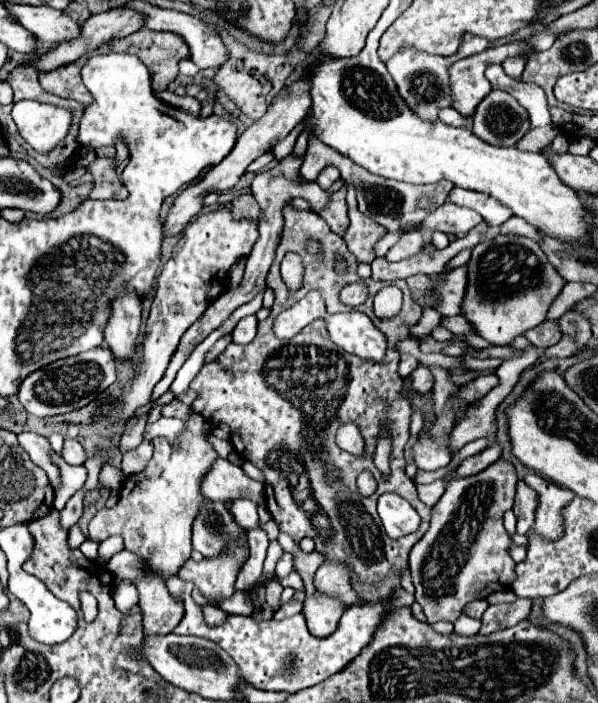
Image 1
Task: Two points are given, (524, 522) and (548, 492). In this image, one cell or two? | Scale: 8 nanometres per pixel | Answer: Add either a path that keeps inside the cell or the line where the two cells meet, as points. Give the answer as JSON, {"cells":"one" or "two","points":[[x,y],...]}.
{"cells":"two","points":[[523,480],[538,495],[538,507],[532,532]]}

